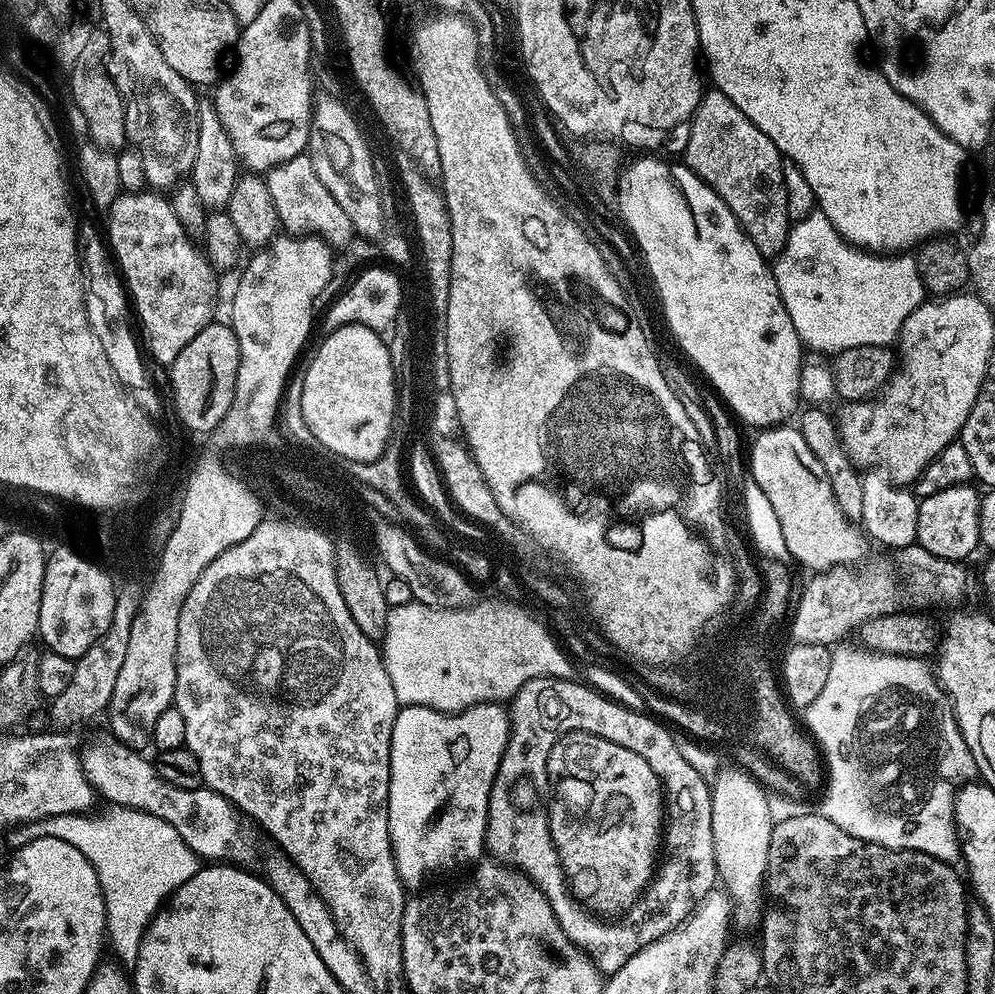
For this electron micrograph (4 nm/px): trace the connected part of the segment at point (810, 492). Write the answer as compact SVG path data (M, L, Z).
M773 426L755 433L752 440L752 449L747 449L748 472L751 478L759 485L759 489L766 494L771 507L775 511L779 525L782 526L783 537L786 538L786 547L791 559L804 568L809 568L809 573L825 572L827 568L839 568L842 562L856 562L860 555L870 547L870 541L863 531L853 521L847 520L830 490L830 478L814 458L814 450L806 446L806 438L802 438L799 427Z

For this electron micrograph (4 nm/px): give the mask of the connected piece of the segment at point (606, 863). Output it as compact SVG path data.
M568 732L556 739L554 750L550 750L548 783L550 785L548 806L550 838L554 842L564 876L568 880L568 891L585 909L593 908L596 912L617 912L617 914L627 912L643 896L644 889L652 883L652 877L658 867L658 853L662 848L662 825L666 820L666 801L658 774L654 774L654 770L650 770L650 765L638 754L634 754L634 750L626 750L626 746L618 746L618 742L606 742L606 738L598 738L594 734L585 732Z

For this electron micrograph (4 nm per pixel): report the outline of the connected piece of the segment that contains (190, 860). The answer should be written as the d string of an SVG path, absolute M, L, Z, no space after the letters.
M115 806L107 809L101 816L97 814L58 814L45 820L34 820L31 824L22 824L15 829L12 836L13 849L22 847L32 840L38 838L62 838L62 842L70 842L80 853L87 858L90 866L98 874L98 882L104 891L104 905L108 911L107 935L116 950L115 959L121 965L135 965L138 958L138 950L146 930L150 926L152 917L164 907L167 899L190 878L202 866L201 857L182 840L182 834L170 826L162 818L154 818L154 814L146 814L142 810L133 808L117 808Z

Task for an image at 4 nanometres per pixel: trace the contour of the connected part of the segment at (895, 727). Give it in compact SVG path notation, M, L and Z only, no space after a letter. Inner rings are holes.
M860 646L855 647L837 647L833 651L830 674L826 677L826 686L823 688L822 694L818 694L818 698L814 698L814 702L810 702L810 706L803 709L802 712L803 723L813 741L818 745L823 763L826 765L826 787L823 789L824 797L820 800L818 811L820 815L830 818L830 822L834 822L834 826L846 830L846 834L859 840L874 842L878 846L887 848L901 848L911 852L930 854L942 862L955 865L962 856L960 837L956 835L956 819L954 818L956 789L967 777L964 775L967 774L968 768L969 772L975 769L976 763L972 752L962 738L960 727L956 724L956 717L953 716L951 707L946 703L946 697L934 675L933 665L927 659L918 656L891 656L881 652L870 652Z

